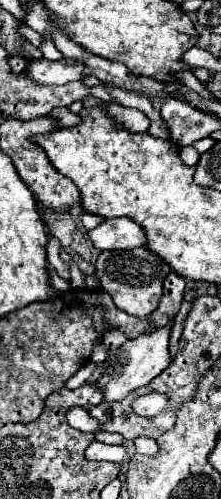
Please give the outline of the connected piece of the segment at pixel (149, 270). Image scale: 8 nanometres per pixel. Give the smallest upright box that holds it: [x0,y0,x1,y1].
[95,247,171,317]

